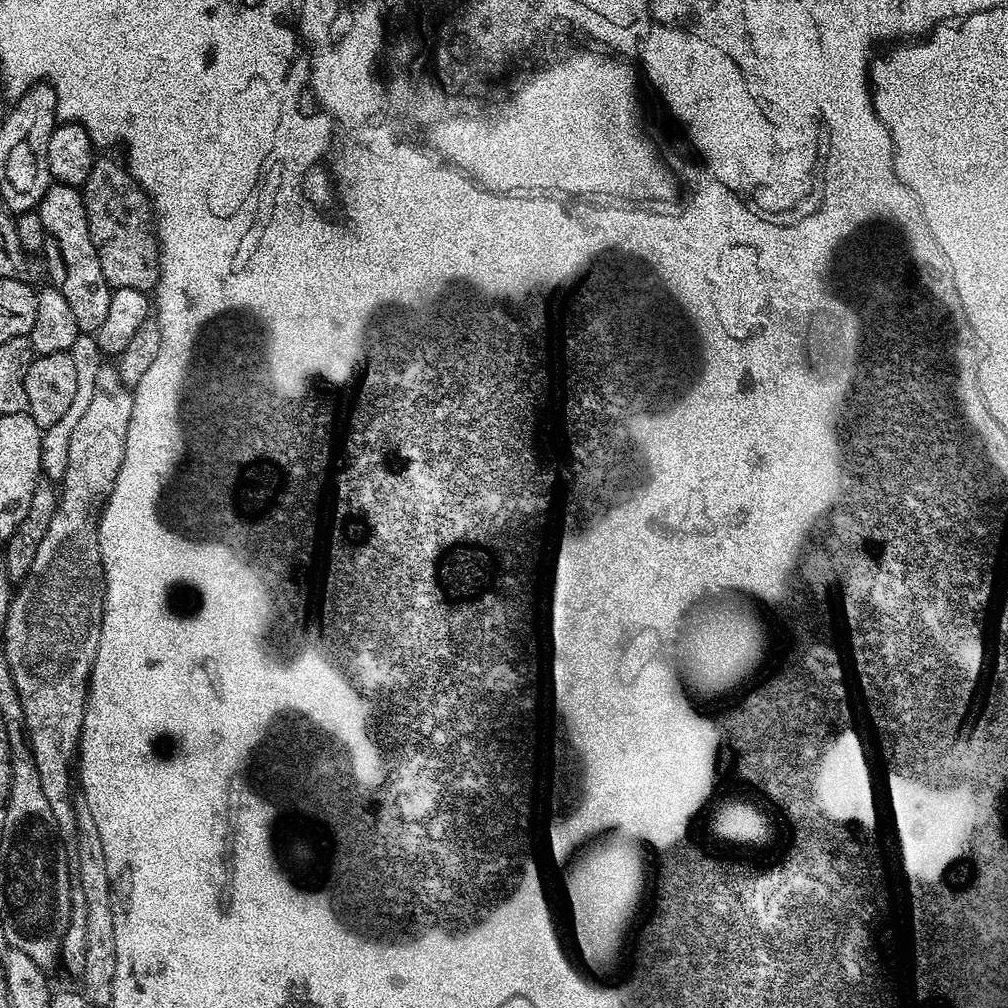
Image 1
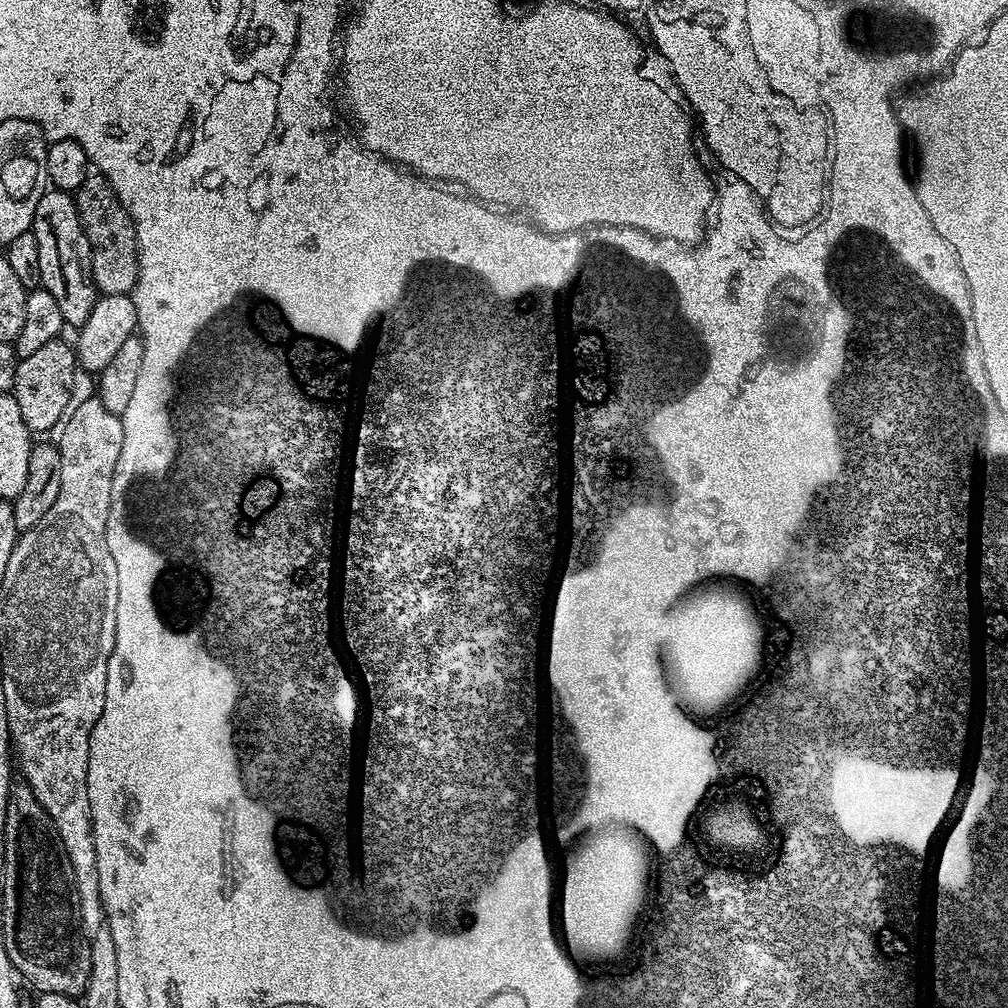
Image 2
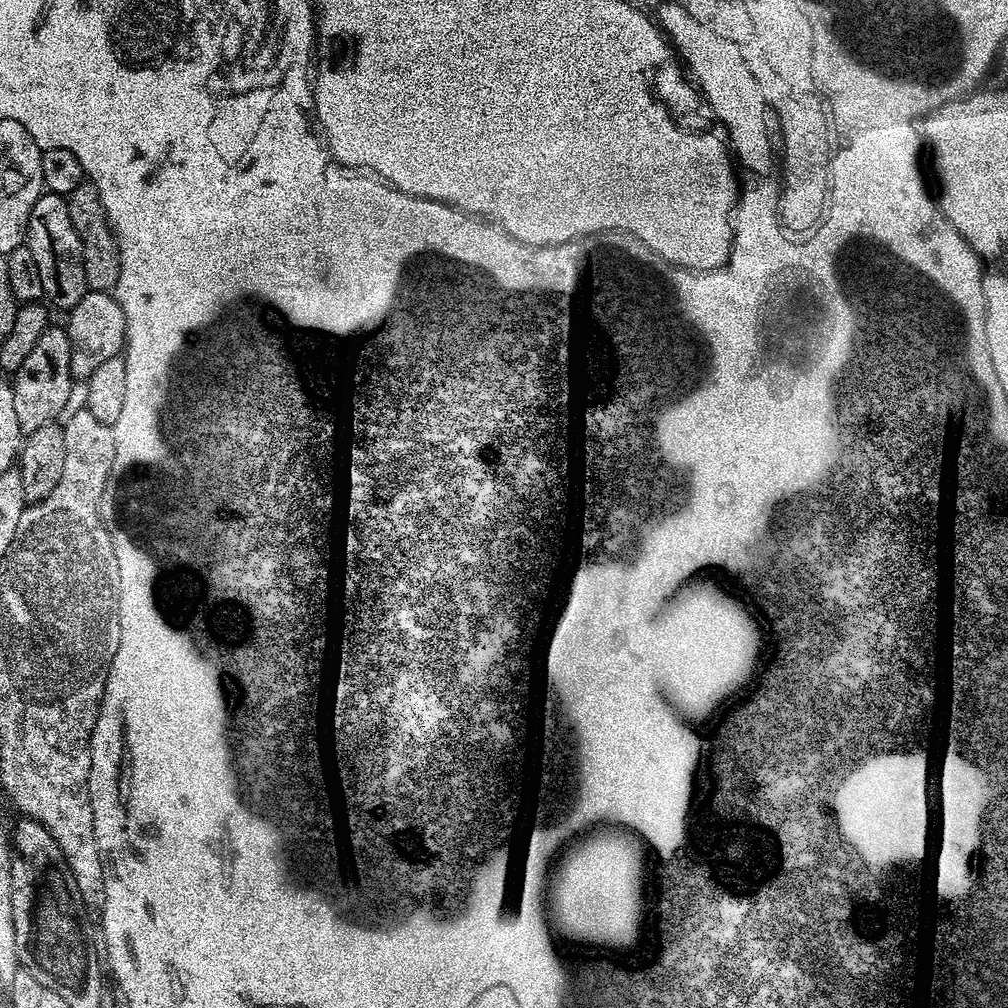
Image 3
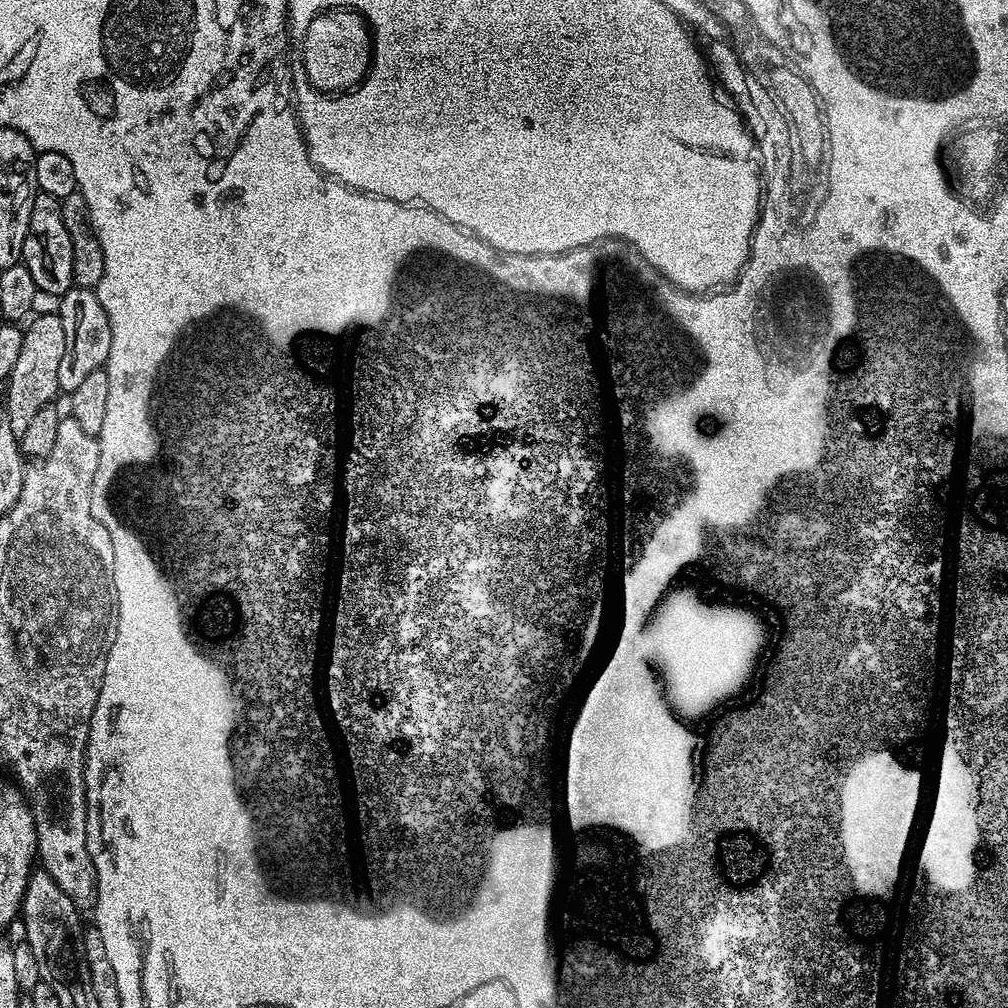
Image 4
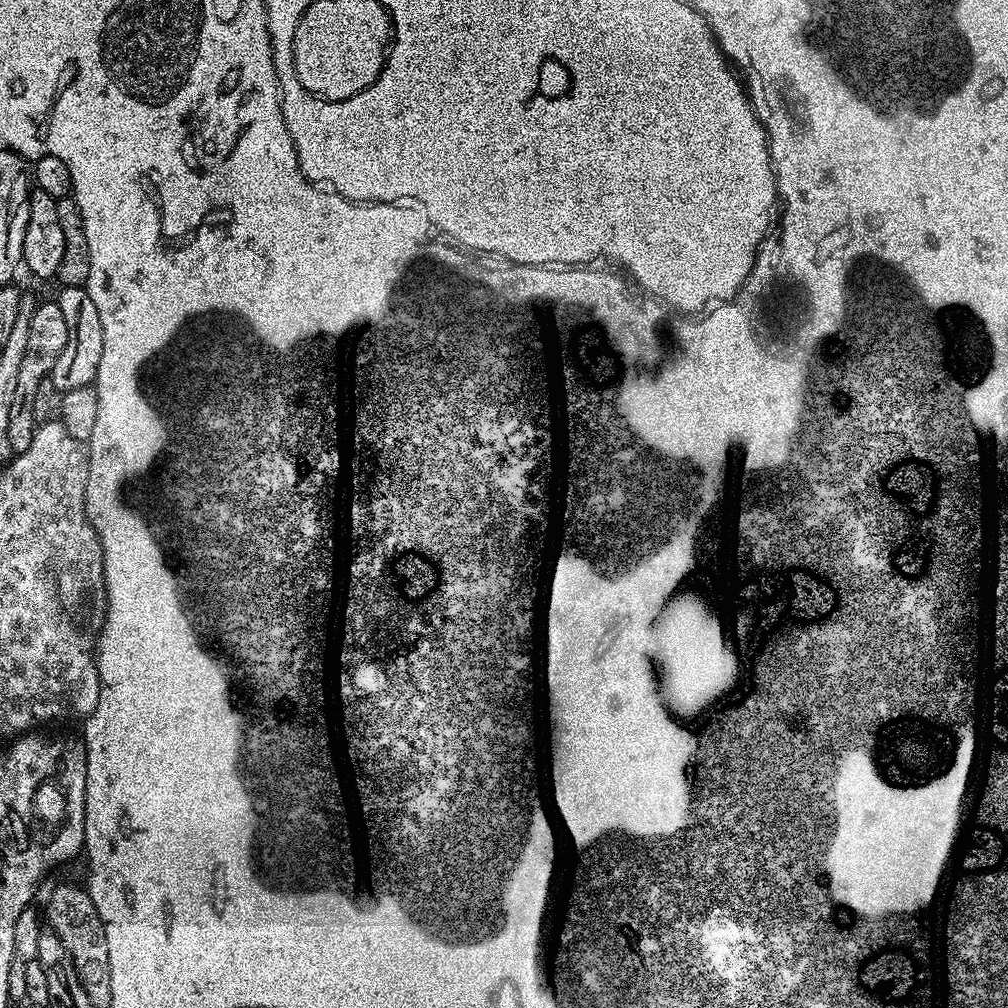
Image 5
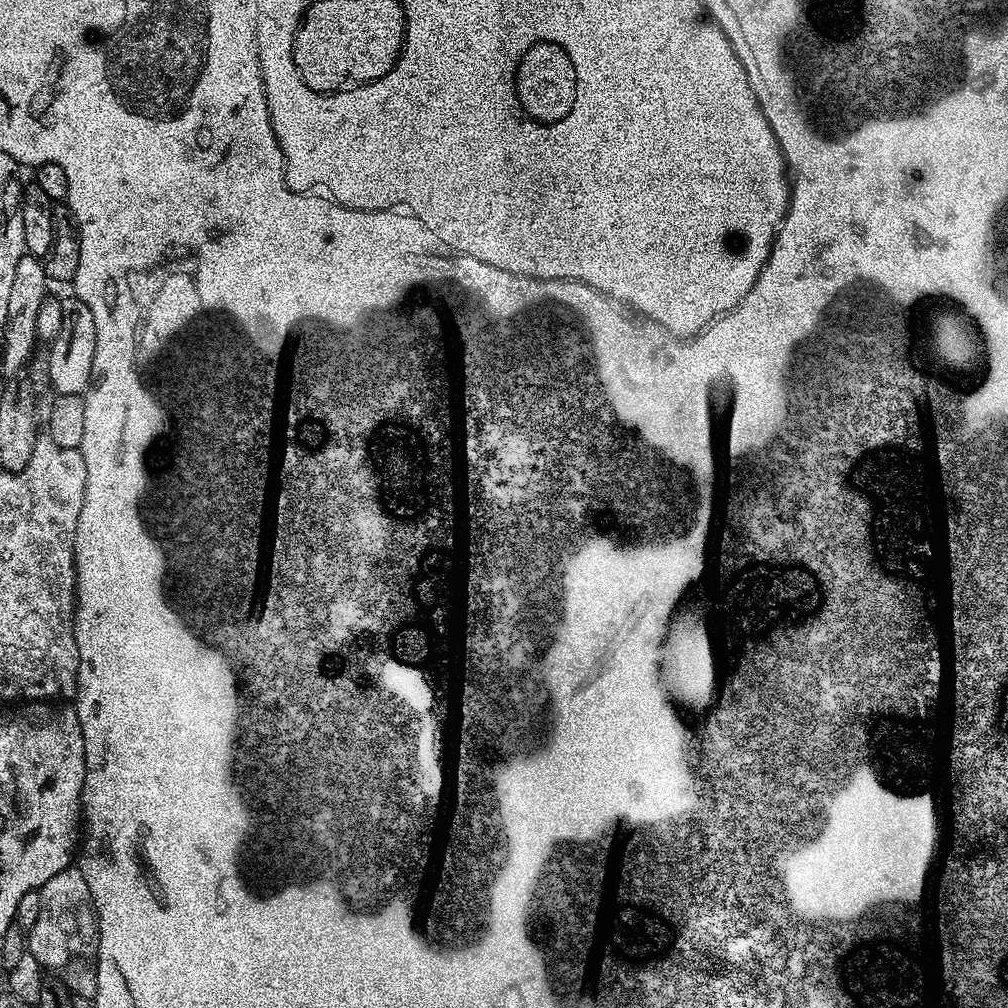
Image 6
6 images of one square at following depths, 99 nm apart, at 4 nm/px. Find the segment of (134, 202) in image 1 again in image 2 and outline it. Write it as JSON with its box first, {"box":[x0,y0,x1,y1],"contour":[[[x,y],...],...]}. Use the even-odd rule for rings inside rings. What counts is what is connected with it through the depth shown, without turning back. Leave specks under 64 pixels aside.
{"box":[74,174,140,296],"contour":[[[90,174],[85,178],[82,186],[76,189],[74,199],[82,230],[90,242],[92,273],[97,293],[106,296],[129,295],[136,285],[140,269],[136,257],[136,228],[132,225],[132,219],[116,199],[108,179],[99,174]]]}

